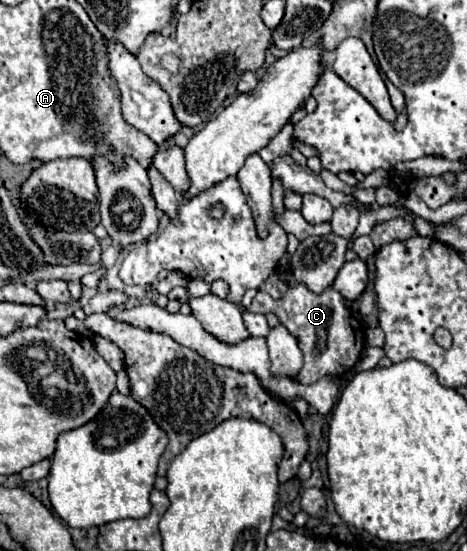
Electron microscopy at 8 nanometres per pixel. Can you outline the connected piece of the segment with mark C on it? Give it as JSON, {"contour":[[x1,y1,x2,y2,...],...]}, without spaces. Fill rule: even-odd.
{"contour":[[296,284,290,286,280,300,272,300,266,292,258,292,248,310,276,314,280,324,284,324,288,332,298,340,298,346,302,348,304,354,304,368,298,374,300,384,314,384,324,376,338,376,338,368,340,376,344,376,348,372,348,348,350,348,350,368,358,362,360,352,364,348,364,330,360,322,352,316,350,308,346,306,346,298,332,286,328,286,322,294,314,294,304,284]]}

